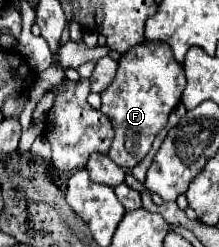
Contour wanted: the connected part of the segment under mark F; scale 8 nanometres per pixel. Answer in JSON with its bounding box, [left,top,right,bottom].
[101,41,185,169]

